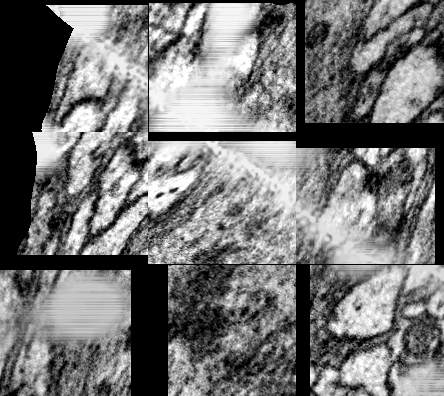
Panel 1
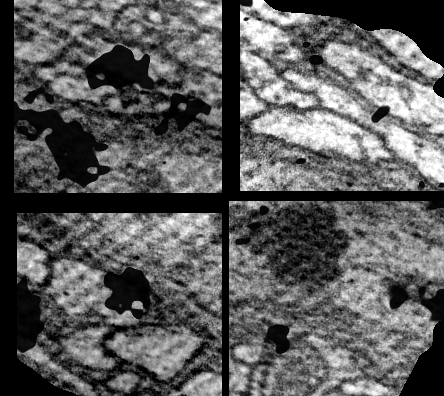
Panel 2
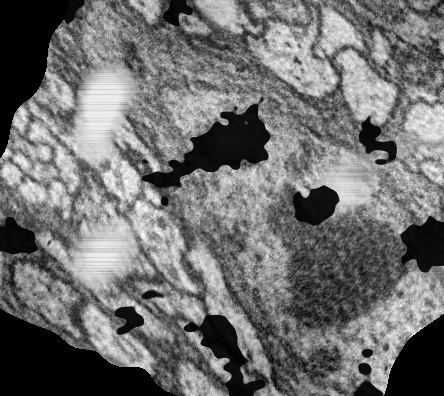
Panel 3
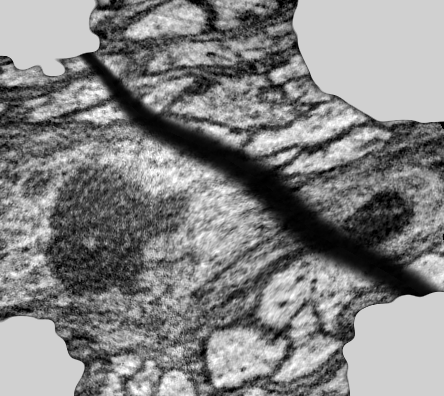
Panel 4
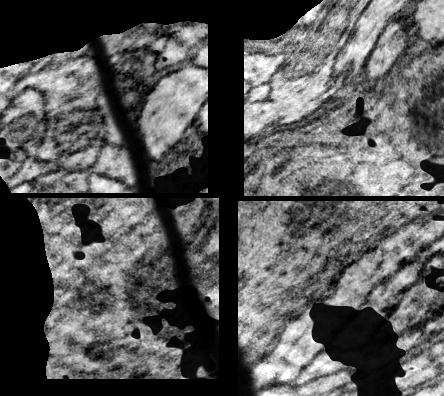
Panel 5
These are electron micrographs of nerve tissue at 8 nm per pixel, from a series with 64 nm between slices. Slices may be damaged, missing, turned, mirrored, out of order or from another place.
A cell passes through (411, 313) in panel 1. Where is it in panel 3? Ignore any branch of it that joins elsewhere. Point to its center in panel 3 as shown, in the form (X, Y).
(381, 51)

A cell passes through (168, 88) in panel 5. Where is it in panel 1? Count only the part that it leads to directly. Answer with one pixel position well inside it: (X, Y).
(364, 311)

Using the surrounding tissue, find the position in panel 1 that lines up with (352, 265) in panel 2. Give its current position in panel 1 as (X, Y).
(175, 363)

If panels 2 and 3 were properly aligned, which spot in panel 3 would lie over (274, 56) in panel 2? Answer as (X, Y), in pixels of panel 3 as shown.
(174, 330)

